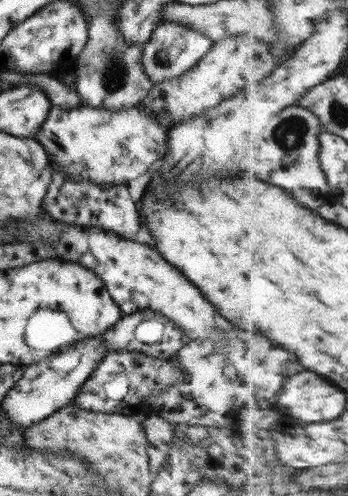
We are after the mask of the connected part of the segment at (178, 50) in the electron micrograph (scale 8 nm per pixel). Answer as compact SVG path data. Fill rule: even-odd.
M160 21L142 46L141 66L153 84L171 77L178 77L188 71L210 50L211 41L195 29L188 29L179 23Z

